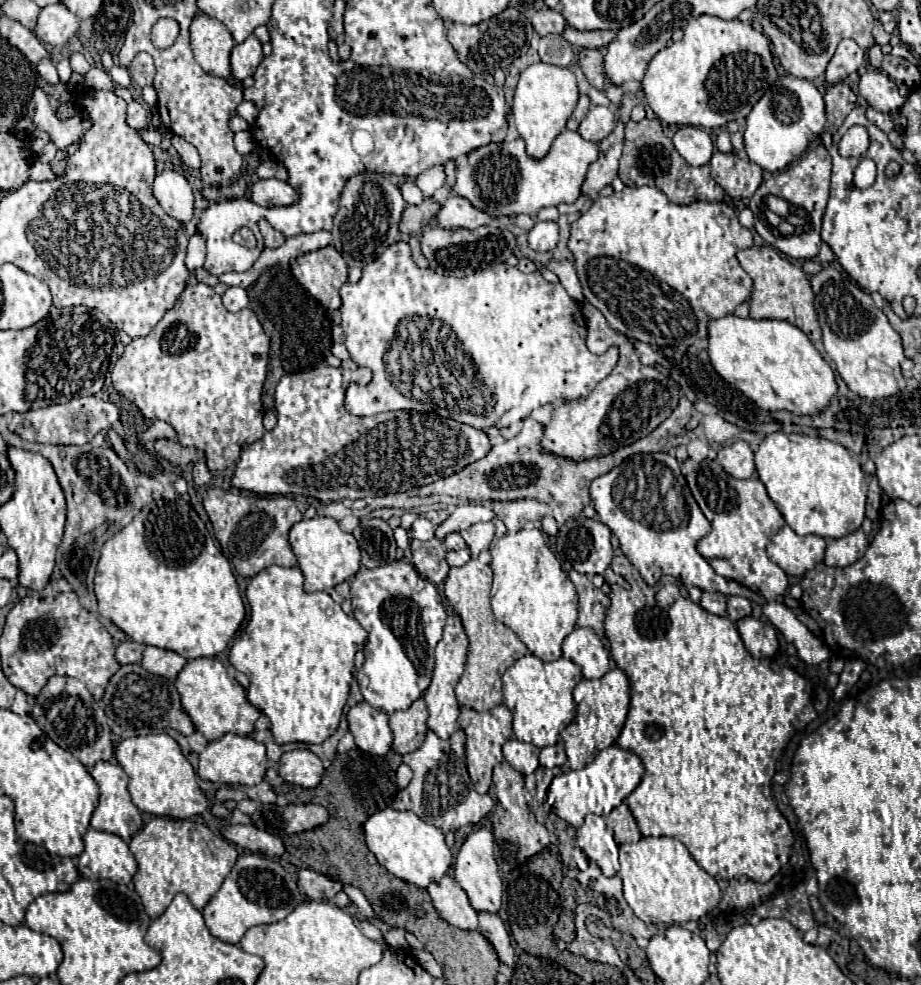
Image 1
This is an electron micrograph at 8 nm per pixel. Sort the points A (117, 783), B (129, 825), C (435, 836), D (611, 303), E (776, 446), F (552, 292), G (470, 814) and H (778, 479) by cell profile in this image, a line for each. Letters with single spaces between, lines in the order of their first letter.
A B
C
D
E H
F
G

